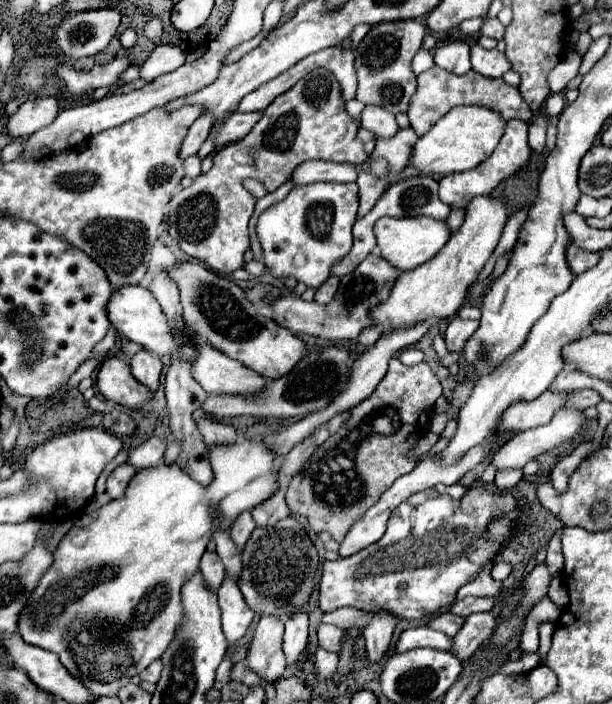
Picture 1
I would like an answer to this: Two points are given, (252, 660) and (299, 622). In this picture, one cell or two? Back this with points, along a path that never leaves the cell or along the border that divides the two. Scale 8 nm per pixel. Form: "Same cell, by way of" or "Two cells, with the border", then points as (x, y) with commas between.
Two cells, with the border (285, 623), (282, 650), (285, 654), (285, 663), (287, 664), (287, 666)

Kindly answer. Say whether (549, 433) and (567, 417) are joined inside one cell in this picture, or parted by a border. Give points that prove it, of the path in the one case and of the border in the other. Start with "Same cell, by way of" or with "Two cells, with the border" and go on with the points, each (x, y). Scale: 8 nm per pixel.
Same cell, by way of (558, 427)

